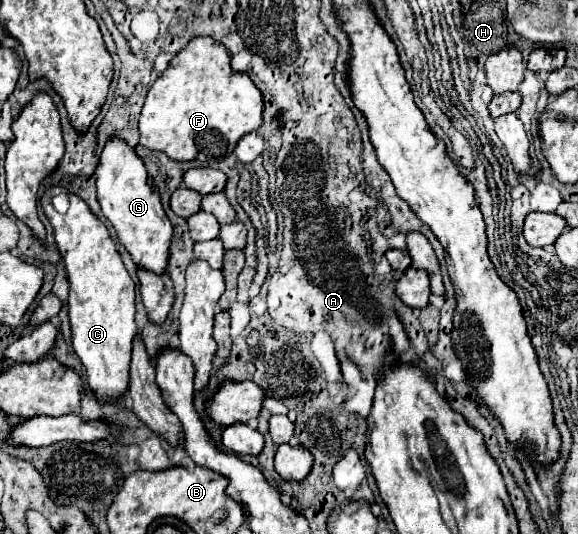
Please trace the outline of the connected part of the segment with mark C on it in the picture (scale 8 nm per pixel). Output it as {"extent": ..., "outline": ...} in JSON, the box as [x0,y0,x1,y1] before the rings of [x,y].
{"extent":[41,186,137,404],"outline":[[[49,186],[41,198],[43,212],[47,220],[51,222],[55,230],[55,240],[57,248],[61,252],[61,258],[65,262],[67,270],[67,280],[69,280],[69,322],[73,330],[73,348],[77,356],[81,358],[85,370],[87,370],[87,382],[99,396],[99,404],[105,404],[109,398],[117,398],[127,390],[127,380],[129,380],[129,358],[131,358],[131,340],[137,332],[135,324],[135,282],[131,280],[129,272],[125,270],[121,256],[117,252],[115,242],[109,236],[109,230],[105,228],[103,222],[91,212],[91,208],[77,196],[71,194],[69,198],[69,210],[65,214],[59,214],[55,206],[51,204],[51,190]]]}

